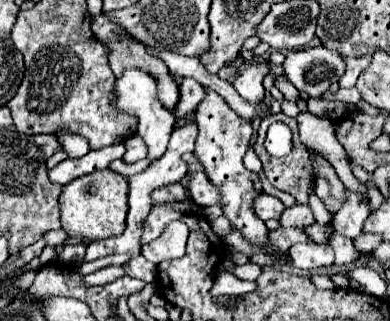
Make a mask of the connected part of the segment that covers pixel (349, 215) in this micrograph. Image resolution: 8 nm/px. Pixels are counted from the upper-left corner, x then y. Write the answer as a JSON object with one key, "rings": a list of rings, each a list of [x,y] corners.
{"rings":[[[347,191],[347,203],[335,215],[335,221],[333,221],[335,233],[341,233],[349,239],[359,237],[363,233],[363,221],[367,219],[369,213],[371,213],[371,209],[367,203],[363,203],[361,195]]]}

